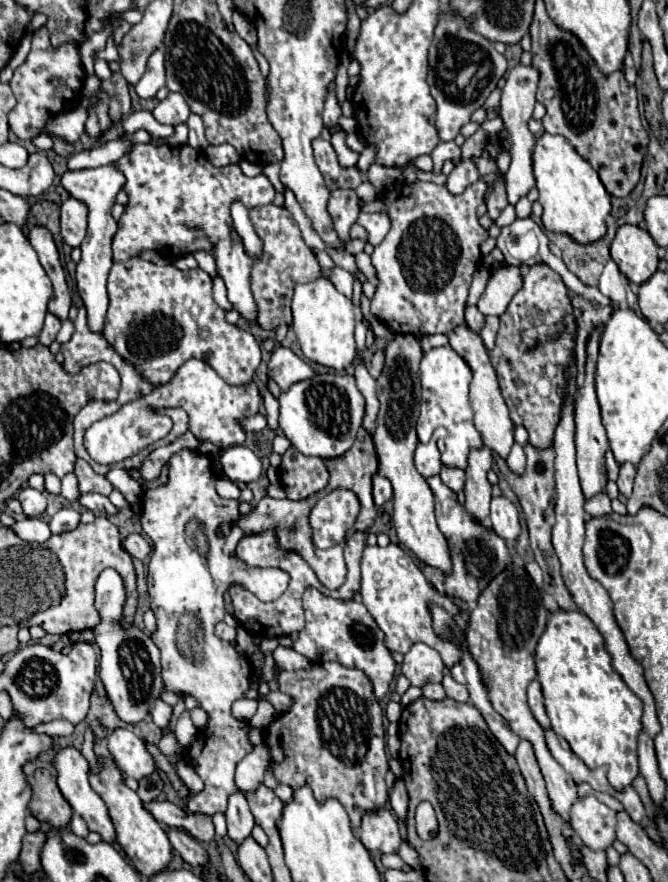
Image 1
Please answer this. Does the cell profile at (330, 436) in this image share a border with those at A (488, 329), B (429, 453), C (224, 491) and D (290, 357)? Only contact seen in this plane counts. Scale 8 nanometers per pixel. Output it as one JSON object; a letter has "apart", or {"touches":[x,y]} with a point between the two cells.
{"A":"apart","B":"apart","C":"apart","D":{"touches":[298,381]}}

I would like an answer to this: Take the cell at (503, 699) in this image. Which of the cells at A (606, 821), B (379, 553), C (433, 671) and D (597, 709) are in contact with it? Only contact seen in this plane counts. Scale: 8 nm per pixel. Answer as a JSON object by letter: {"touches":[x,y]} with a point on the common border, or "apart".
{"A":{"touches":[569,810]},"B":{"touches":[465,628]},"C":"apart","D":{"touches":[537,643]}}

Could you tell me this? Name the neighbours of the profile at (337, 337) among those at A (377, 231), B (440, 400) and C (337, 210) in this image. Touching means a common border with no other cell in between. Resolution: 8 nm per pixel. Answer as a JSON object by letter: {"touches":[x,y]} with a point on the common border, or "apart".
{"A":"apart","B":"apart","C":"apart"}

